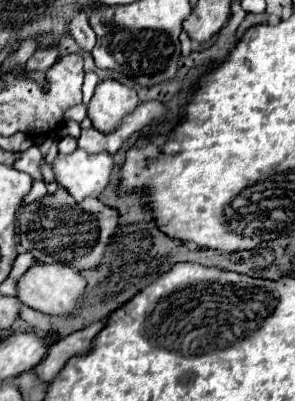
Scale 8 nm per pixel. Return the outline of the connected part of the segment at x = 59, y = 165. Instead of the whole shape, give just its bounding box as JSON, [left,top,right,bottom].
[53,148,115,202]

